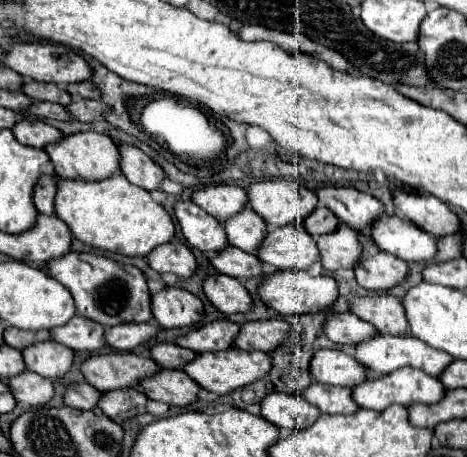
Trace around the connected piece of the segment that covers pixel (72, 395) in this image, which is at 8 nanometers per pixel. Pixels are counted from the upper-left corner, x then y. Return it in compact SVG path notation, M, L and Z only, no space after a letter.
M81 382L81 384L69 384L63 394L63 404L77 408L77 410L91 410L97 406L97 400L101 398L101 392L93 390L93 386Z

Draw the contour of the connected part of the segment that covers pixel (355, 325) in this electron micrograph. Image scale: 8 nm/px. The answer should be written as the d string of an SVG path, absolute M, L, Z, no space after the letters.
M351 312L343 314L329 314L323 322L323 334L341 346L355 346L361 340L377 336L377 330L371 324L365 324L365 320L357 318Z

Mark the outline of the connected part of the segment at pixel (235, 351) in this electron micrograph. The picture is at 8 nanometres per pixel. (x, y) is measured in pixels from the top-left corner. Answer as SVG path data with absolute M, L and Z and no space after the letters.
M229 348L229 350L221 350L221 352L201 352L195 356L195 360L191 360L189 364L185 364L185 370L189 378L193 378L201 388L215 392L215 394L229 394L237 388L243 388L247 384L251 384L253 380L259 380L261 376L265 376L265 372L269 372L269 356L257 350L239 350L239 348Z

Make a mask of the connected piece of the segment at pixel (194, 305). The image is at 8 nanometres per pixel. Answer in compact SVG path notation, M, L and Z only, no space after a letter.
M163 288L151 294L151 312L161 328L185 328L203 320L203 302L187 290Z

